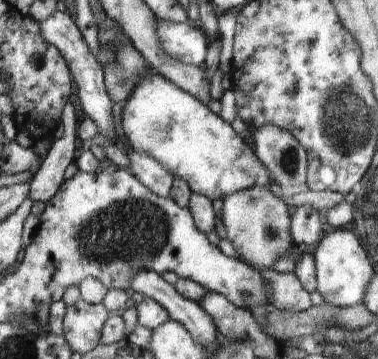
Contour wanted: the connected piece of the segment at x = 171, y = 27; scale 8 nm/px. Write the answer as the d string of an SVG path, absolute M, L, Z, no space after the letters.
M157 19L157 35L160 48L173 59L185 65L199 66L205 61L209 38L202 27L190 21L182 24L171 20Z

